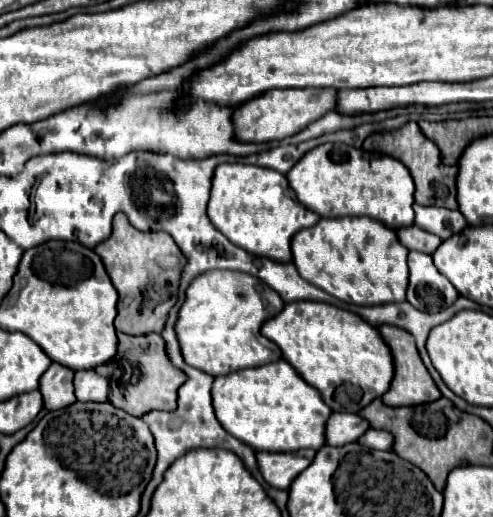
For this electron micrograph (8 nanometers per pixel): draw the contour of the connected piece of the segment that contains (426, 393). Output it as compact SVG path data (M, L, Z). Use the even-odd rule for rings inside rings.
M390 324L378 326L378 332L380 332L382 340L388 344L390 352L392 352L392 358L396 360L394 378L392 378L390 390L382 396L382 402L388 404L388 406L414 406L414 404L424 404L424 402L430 402L430 400L440 398L440 390L436 388L436 384L430 378L426 366L422 364L412 336L406 330L402 330L398 326L390 326Z

